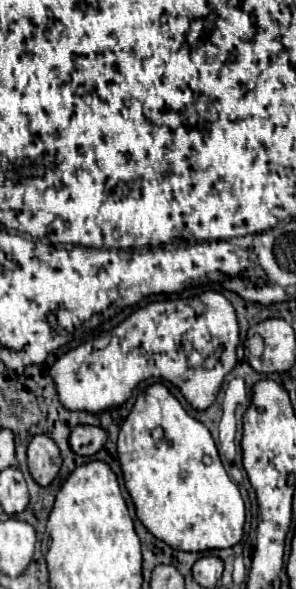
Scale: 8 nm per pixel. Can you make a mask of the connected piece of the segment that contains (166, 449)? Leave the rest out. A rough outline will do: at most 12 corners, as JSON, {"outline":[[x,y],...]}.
{"outline":[[162,383],[118,459],[138,519],[196,553],[242,539],[210,431]]}

